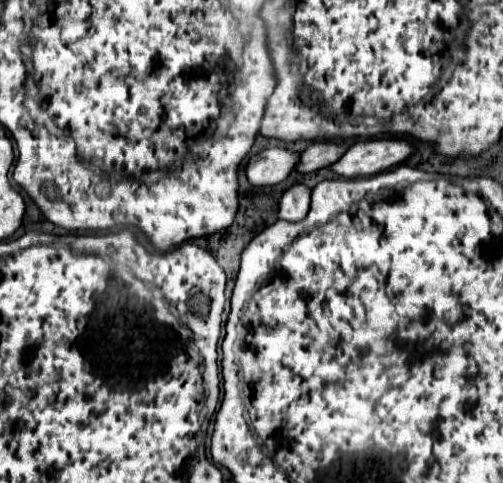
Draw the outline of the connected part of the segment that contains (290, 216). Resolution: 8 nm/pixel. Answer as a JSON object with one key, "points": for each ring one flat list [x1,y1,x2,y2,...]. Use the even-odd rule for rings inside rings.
{"points":[[307,185,289,187,279,203,279,219,285,221,303,219,309,213,309,199,311,199,311,189]]}

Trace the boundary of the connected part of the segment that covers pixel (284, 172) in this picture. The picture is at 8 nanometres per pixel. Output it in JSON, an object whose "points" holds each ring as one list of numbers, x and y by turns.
{"points":[[273,147,265,149,257,155,253,155,247,165,247,179,255,187,265,187,265,185,277,185,281,183,299,163,299,155,295,151,283,149,283,147]]}

